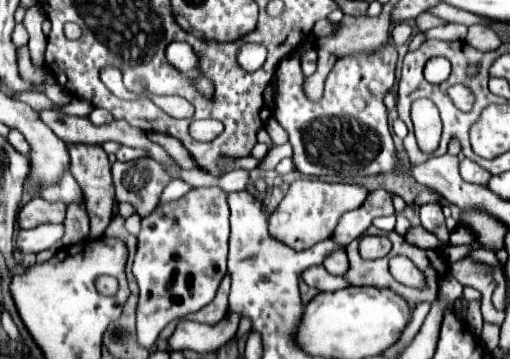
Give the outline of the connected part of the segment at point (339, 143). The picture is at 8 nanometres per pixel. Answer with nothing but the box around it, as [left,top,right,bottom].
[274,41,397,177]

